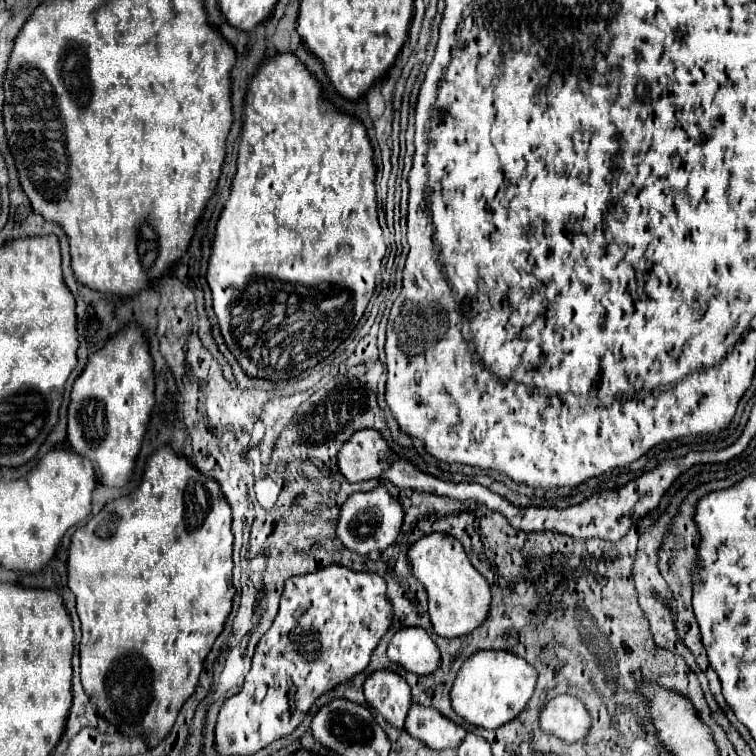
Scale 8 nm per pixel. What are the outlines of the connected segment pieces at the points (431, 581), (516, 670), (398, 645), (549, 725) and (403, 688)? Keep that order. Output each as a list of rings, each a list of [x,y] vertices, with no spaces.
[[[430,533],[408,549],[412,575],[428,593],[428,615],[434,633],[440,637],[462,637],[472,633],[488,615],[490,585],[472,567],[460,541],[446,533]]]
[[[478,651],[460,667],[452,689],[452,709],[468,723],[484,729],[498,729],[514,719],[530,701],[536,685],[536,671],[526,659],[508,651]]]
[[[402,627],[396,631],[388,645],[388,657],[392,663],[416,675],[432,673],[440,665],[436,643],[420,627]]]
[[[558,695],[540,711],[540,729],[546,735],[574,743],[590,729],[590,717],[584,703],[572,695]]]
[[[388,669],[372,673],[364,683],[364,697],[368,705],[380,713],[388,723],[402,729],[408,707],[412,705],[410,687],[406,681]]]

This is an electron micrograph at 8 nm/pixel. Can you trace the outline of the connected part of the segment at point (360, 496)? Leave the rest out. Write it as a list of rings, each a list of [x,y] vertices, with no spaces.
[[[384,487],[366,491],[366,493],[354,493],[340,509],[336,539],[342,543],[344,549],[360,555],[368,555],[372,551],[384,551],[396,541],[402,525],[402,517],[404,517],[404,511],[400,503],[392,499]]]

